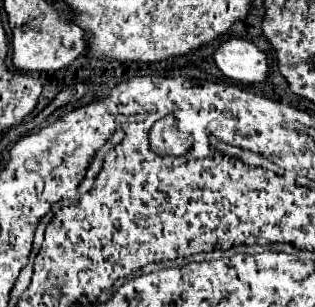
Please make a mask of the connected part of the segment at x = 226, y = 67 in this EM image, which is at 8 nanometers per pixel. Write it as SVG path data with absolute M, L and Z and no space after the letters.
M223 40L213 58L217 68L231 80L263 82L267 78L267 56L249 40Z

